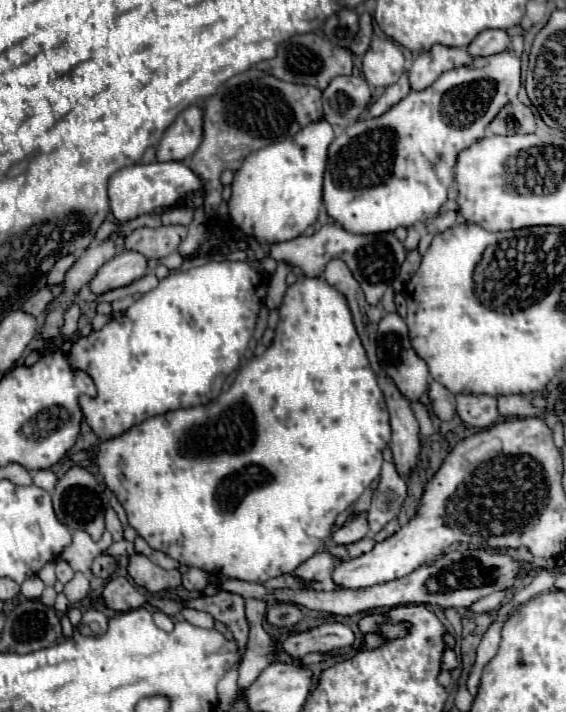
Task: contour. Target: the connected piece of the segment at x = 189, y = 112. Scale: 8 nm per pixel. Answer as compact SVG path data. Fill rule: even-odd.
M188 106L186 112L178 114L178 120L164 132L158 148L158 162L182 162L190 158L202 140L202 110Z

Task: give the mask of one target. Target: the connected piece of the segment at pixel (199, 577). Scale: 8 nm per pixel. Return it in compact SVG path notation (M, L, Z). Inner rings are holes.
M190 570L188 574L182 576L182 584L186 590L204 590L206 588L206 574L198 570Z

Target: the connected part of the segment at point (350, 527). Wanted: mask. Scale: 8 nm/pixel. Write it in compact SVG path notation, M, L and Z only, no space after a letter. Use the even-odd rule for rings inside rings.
M358 516L358 518L352 518L348 520L336 534L334 534L334 542L336 544L352 544L352 542L358 542L362 538L368 536L368 522L364 516Z

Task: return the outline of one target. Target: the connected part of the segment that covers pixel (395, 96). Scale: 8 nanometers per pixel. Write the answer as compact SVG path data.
M404 74L398 82L394 82L392 86L388 86L384 90L384 94L372 104L370 114L372 116L382 116L386 110L390 110L394 104L398 104L408 92L410 92L410 84L408 84L408 76Z

